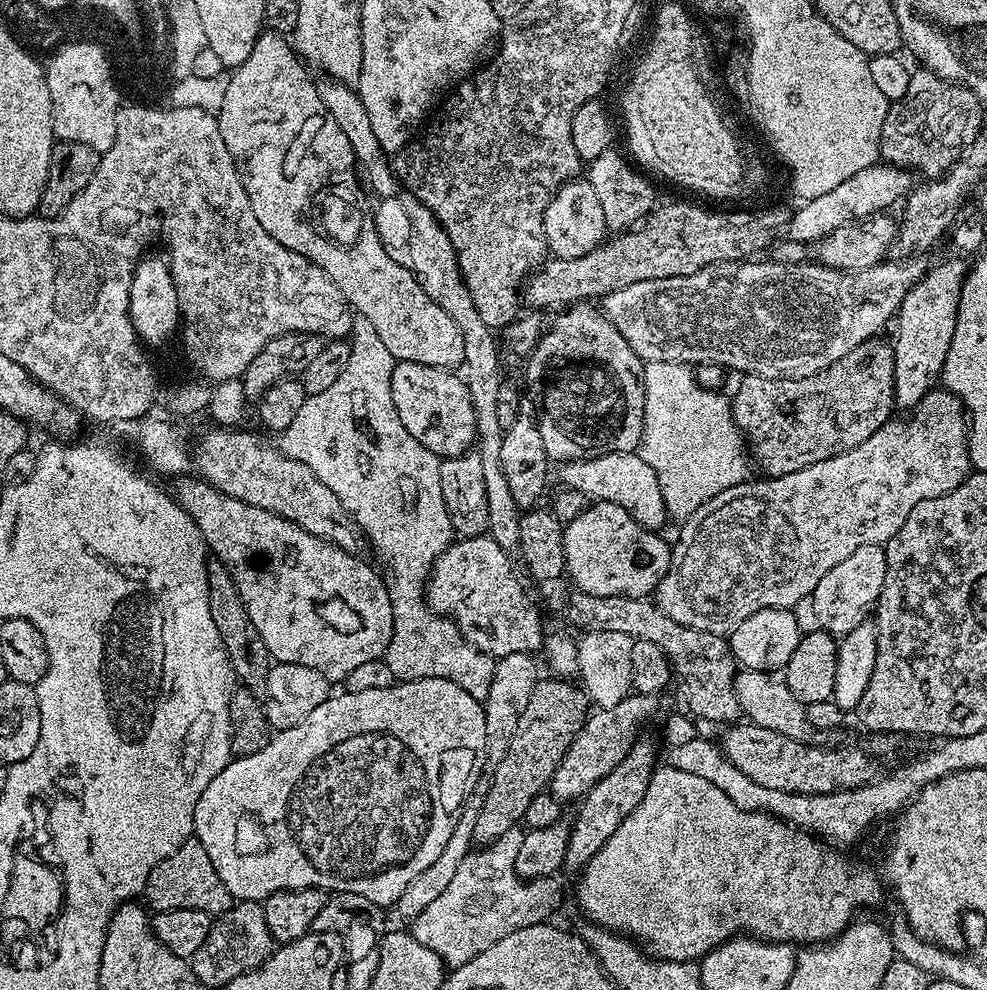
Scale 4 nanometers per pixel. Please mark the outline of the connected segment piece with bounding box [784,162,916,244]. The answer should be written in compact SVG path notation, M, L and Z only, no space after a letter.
M877 162L870 167L860 170L850 178L844 179L833 190L826 194L818 195L812 200L805 201L802 207L794 216L787 221L784 228L784 238L788 241L802 241L807 244L818 242L826 234L830 234L839 226L844 226L846 222L860 220L862 217L869 216L872 213L883 212L891 209L891 205L897 204L907 197L915 185L915 177L909 169L899 168L887 162Z

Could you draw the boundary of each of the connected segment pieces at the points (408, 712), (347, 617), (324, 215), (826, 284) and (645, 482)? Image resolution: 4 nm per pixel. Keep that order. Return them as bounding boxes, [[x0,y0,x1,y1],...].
[[194,678,488,906],[174,474,394,682],[218,31,464,369],[602,254,930,379],[560,452,669,530]]

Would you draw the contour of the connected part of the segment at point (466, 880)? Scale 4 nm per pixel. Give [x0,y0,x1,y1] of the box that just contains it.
[410,826,564,969]

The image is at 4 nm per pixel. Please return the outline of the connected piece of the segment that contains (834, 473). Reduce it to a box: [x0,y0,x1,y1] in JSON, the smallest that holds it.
[654,390,970,634]

